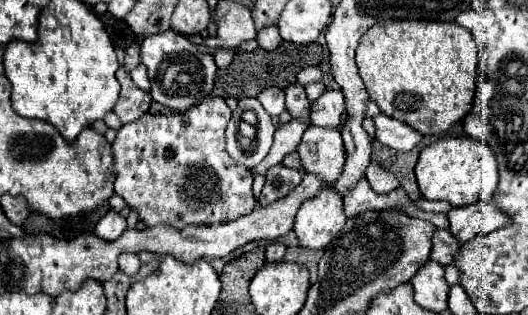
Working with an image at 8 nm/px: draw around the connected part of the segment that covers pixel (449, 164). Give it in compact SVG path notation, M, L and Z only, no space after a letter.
M445 137L427 145L415 167L419 191L425 199L447 201L453 207L471 205L477 201L493 201L499 185L499 165L495 153L473 137Z

